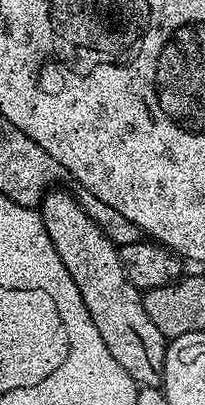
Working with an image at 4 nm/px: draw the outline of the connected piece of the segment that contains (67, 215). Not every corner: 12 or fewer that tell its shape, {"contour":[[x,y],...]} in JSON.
{"contour":[[75,197],[42,224],[82,304],[137,387],[160,386],[168,342],[120,251]]}

